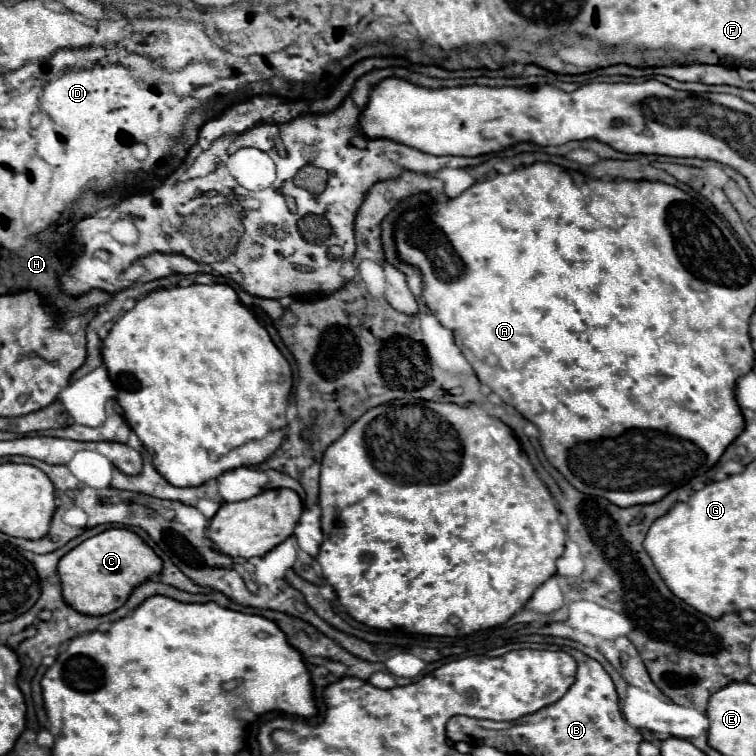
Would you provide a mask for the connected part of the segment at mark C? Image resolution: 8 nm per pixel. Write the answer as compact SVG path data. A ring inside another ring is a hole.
M109 528L93 538L87 538L69 554L65 554L57 572L61 578L63 596L69 606L89 616L103 616L121 608L139 584L161 570L163 560L141 536L127 528Z

